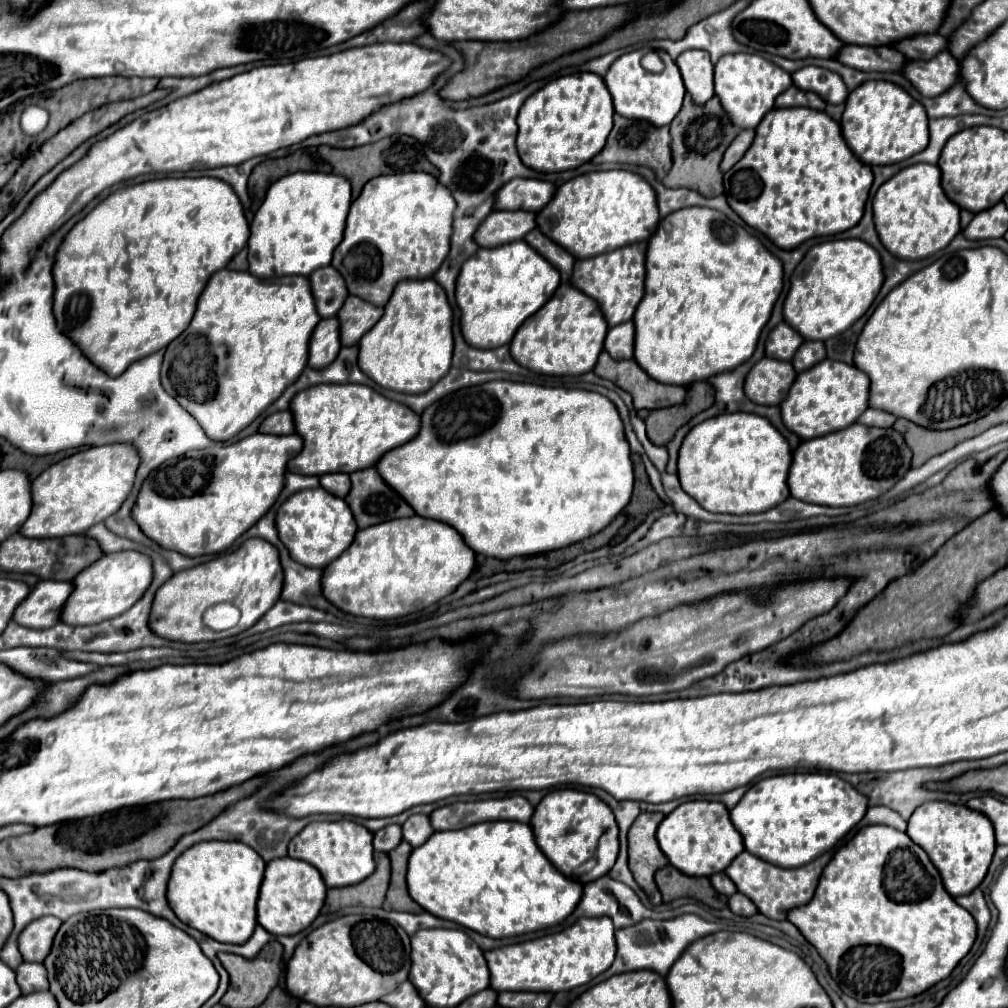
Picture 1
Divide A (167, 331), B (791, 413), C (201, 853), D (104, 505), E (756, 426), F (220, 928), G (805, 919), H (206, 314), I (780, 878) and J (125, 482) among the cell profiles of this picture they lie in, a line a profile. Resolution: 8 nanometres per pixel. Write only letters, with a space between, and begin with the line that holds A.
A
B
C F
D J
E
G
H
I

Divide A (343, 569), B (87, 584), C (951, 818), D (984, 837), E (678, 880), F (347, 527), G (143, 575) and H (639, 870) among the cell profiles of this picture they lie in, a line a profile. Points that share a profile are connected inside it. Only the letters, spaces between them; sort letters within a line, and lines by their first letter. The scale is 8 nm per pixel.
A
B G
C D
E
F
H

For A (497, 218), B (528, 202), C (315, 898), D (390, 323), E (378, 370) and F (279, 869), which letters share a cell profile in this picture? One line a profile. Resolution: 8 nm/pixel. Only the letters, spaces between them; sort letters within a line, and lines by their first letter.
A
B
C F
D E

